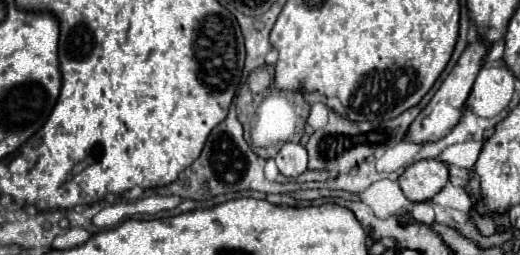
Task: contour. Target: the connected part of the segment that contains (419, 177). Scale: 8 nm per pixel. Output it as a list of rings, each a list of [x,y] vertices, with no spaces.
[[[438,158],[414,162],[398,178],[402,192],[412,202],[426,202],[436,196],[448,182],[448,166]]]

